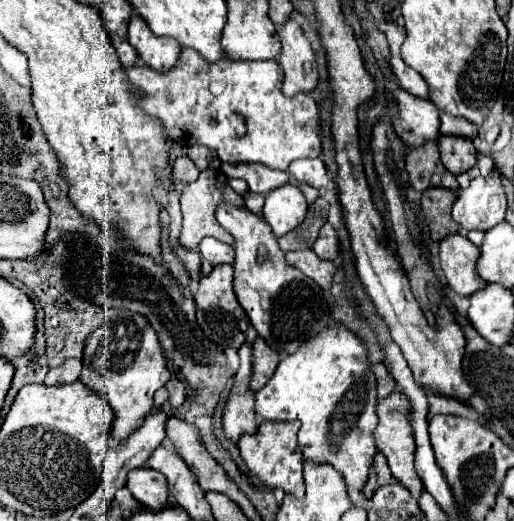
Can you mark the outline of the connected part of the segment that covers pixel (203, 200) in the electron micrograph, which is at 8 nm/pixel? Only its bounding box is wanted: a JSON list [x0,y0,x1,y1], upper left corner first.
[181,169,243,251]

